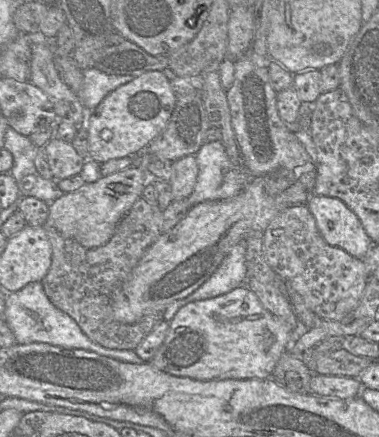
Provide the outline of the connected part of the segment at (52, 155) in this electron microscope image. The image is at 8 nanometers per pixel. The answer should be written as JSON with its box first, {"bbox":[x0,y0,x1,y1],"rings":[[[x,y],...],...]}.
{"bbox":[44,139,86,181],"rings":[[[52,139],[44,146],[44,152],[53,179],[56,181],[80,175],[86,158],[80,156],[72,143]]]}

